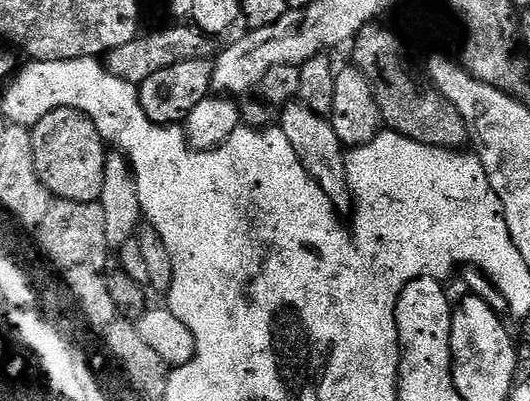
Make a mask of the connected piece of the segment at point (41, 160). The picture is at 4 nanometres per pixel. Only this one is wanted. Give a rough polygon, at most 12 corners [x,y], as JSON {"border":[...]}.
{"border":[[78,109],[33,126],[34,166],[59,201],[101,202],[107,142]]}

